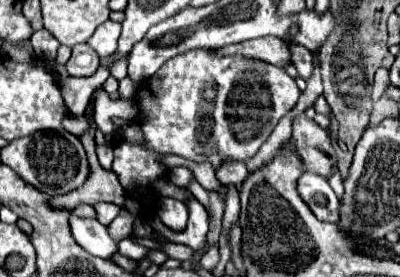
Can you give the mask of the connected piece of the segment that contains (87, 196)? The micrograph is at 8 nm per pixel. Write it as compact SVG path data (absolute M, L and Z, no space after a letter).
M95 94L91 96L88 111L90 114L90 128L79 138L87 152L87 158L90 166L89 178L85 182L85 186L81 186L79 190L73 190L71 194L65 196L55 196L51 198L51 206L55 206L55 210L73 210L79 204L89 204L95 206L99 202L113 202L117 206L123 208L125 202L125 190L117 178L117 174L113 174L113 170L105 170L99 164L95 150L95 129L96 123L92 119L94 115L93 102L95 102Z

